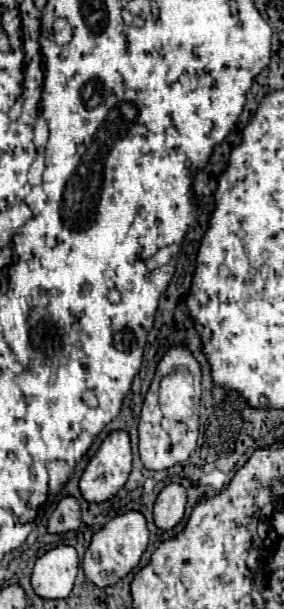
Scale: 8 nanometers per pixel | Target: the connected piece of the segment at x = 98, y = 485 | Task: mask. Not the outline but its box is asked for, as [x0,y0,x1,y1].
[80,431,132,503]

